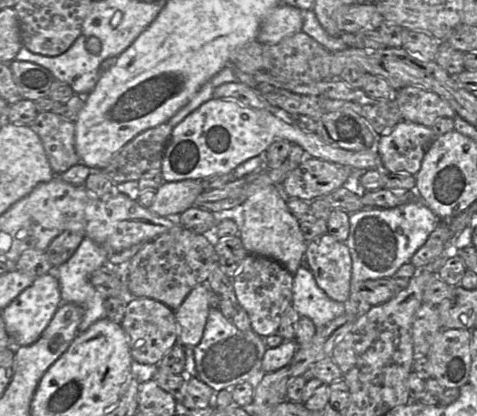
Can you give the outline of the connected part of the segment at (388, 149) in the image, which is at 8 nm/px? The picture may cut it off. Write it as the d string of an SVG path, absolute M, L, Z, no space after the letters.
M401 121L388 134L382 135L378 142L381 169L415 176L435 138L431 127Z

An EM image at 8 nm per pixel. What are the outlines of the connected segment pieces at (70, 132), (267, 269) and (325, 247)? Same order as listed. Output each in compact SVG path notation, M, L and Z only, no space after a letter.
M49 111L40 112L30 127L41 139L55 174L80 163L75 149L75 122Z
M248 254L232 279L236 299L247 312L252 330L263 338L275 333L284 312L292 304L293 275L273 259Z
M325 233L307 242L304 260L329 298L342 303L349 299L352 260L345 242Z

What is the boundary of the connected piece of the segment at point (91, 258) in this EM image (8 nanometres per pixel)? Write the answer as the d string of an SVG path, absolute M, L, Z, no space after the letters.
M86 236L74 254L66 262L57 267L52 267L49 271L49 274L54 275L59 281L62 303L74 303L83 309L78 333L84 332L97 320L106 318L103 296L90 282L90 276L96 269L108 262L110 254L105 247Z

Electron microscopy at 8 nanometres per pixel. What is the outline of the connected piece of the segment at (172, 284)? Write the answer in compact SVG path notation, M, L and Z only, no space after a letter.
M175 226L168 232L142 245L127 262L127 287L134 297L158 300L174 312L190 291L206 282L210 273L220 267L215 251L216 241L192 232L183 226Z

